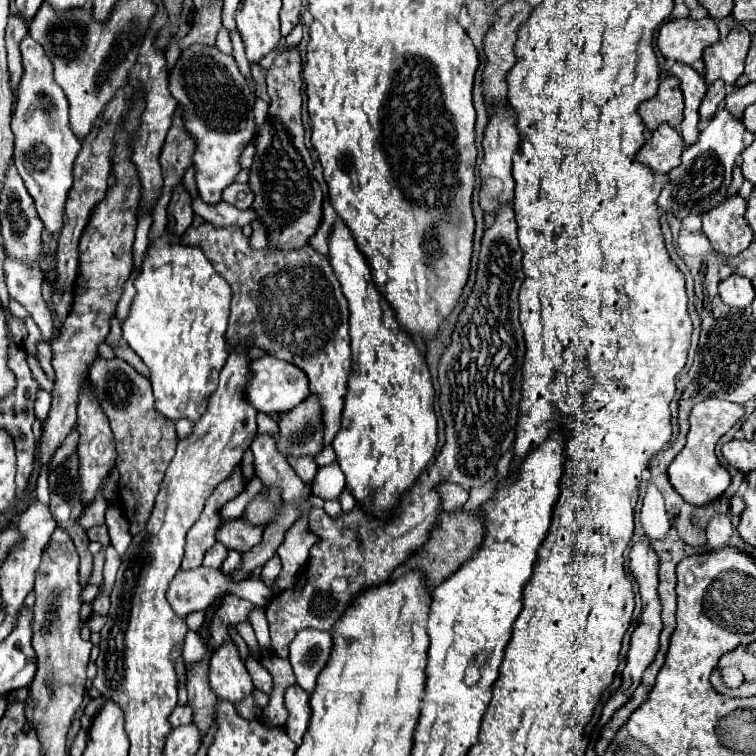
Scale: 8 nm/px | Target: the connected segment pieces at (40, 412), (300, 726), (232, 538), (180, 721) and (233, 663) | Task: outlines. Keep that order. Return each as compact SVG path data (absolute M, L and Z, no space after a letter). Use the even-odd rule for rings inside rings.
M45 389L37 391L37 401L35 401L35 417L45 423L45 417L49 413L49 405L51 405L51 393L47 393Z
M291 685L285 691L285 709L289 713L289 719L285 723L285 731L289 733L289 739L295 745L301 745L303 735L309 727L309 717L311 717L309 695L299 685Z
M243 519L221 521L221 525L217 529L217 541L227 545L229 549L243 553L243 551L250 551L262 541L263 531L263 526L245 523Z
M189 703L185 705L177 705L169 717L171 721L171 726L173 728L185 725L185 723L191 723L193 721L193 707Z
M233 643L221 645L211 655L209 685L217 699L237 705L253 691L253 681Z

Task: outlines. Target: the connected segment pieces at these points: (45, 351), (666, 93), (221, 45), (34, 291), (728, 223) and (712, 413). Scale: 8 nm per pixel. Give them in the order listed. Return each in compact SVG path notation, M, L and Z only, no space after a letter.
M45 341L37 343L37 359L39 359L45 375L53 381L55 373L53 373L53 367L51 367L51 347L49 347L49 343L45 343Z
M677 77L663 79L657 95L639 105L639 115L649 131L661 123L677 127L683 121L683 95Z
M221 27L221 31L219 31L219 35L217 35L217 49L221 51L221 53L231 53L233 55L233 45L231 45L231 37L229 37L229 33Z
M5 259L5 283L9 289L9 295L17 299L33 317L37 327L41 329L41 335L45 341L51 341L53 337L53 321L51 313L41 297L41 283L45 279L45 273L37 267L21 265L19 261Z
M733 195L717 205L717 209L703 213L703 233L717 253L733 257L751 245L753 231L745 221L745 207L745 199Z
M705 399L697 403L689 415L689 435L683 451L673 459L669 465L669 481L675 487L675 491L691 505L707 505L721 497L725 489L731 483L731 475L725 467L721 467L717 455L715 455L715 445L717 441L745 415L743 407L731 401L721 401L721 399Z

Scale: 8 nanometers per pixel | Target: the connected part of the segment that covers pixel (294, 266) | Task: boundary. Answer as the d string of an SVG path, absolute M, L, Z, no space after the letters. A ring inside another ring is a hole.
M203 223L201 227L189 227L183 237L185 245L201 245L207 259L213 263L215 271L231 285L231 319L227 327L229 345L235 343L251 343L259 349L265 349L269 355L277 359L285 359L301 367L309 377L311 393L321 397L323 421L325 421L325 445L329 445L339 431L341 411L345 405L349 369L351 369L351 349L349 349L349 309L347 299L341 291L341 285L329 265L329 257L317 253L311 245L303 245L301 249L253 249L251 237L243 235L239 225L213 227L211 223Z

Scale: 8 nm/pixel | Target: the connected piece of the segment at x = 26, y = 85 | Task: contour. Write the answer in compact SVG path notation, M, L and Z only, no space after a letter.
M29 35L21 41L23 55L23 79L19 83L17 105L11 119L15 133L15 167L25 181L29 195L35 201L37 213L45 223L45 229L53 235L63 227L63 213L67 193L73 183L73 161L81 149L77 135L69 125L69 103L63 89L53 79L53 63Z

